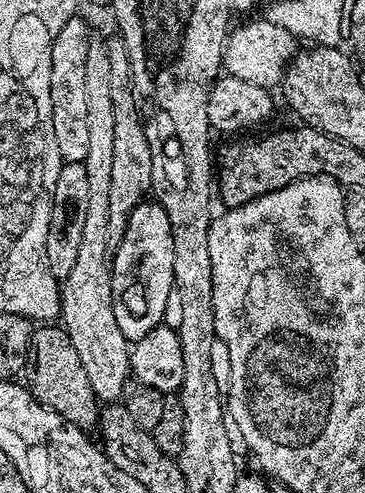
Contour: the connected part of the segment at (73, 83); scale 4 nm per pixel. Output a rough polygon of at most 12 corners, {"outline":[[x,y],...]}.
{"outline":[[88,29],[53,34],[48,96],[64,163],[87,153]]}

